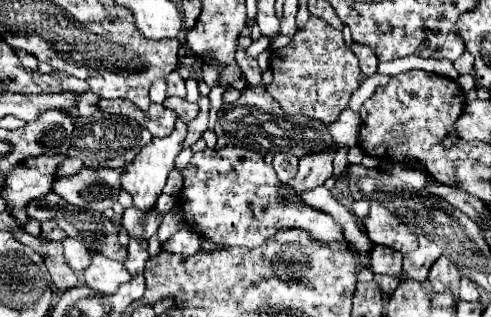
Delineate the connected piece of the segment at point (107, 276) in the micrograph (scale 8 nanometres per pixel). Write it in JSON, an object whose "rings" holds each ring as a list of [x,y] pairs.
{"rings":[[[90,252],[90,266],[84,270],[86,286],[94,292],[112,294],[122,282],[128,282],[130,274],[118,260],[110,260],[100,252]]]}

